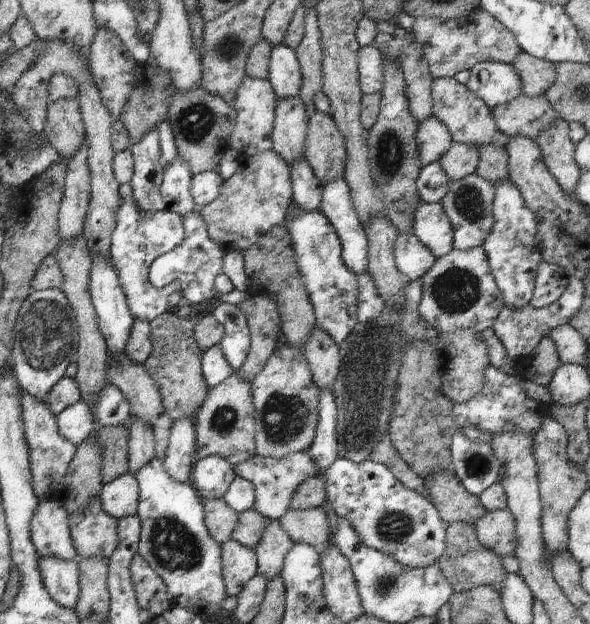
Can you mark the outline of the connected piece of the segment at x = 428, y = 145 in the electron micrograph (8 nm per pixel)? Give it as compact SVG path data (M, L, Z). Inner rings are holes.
M434 116L423 119L416 134L417 158L422 167L437 159L451 147L454 141L447 127Z

